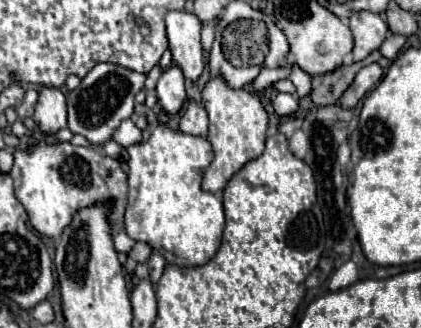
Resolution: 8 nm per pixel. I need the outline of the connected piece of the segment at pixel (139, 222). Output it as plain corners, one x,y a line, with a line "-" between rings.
159,124
145,144
133,144
129,152
129,204
125,212
127,234
151,246
169,264
207,264
221,246
225,226
219,196
201,190
201,178
211,164
213,150
207,138
187,136

